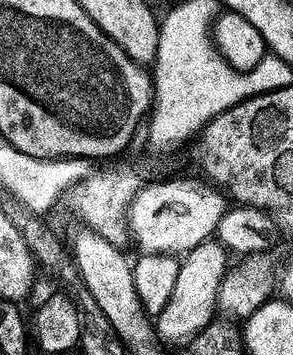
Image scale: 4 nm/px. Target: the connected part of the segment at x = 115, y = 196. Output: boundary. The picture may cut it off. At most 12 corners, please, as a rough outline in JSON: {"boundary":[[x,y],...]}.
{"boundary":[[139,170],[92,171],[63,202],[121,251]]}

